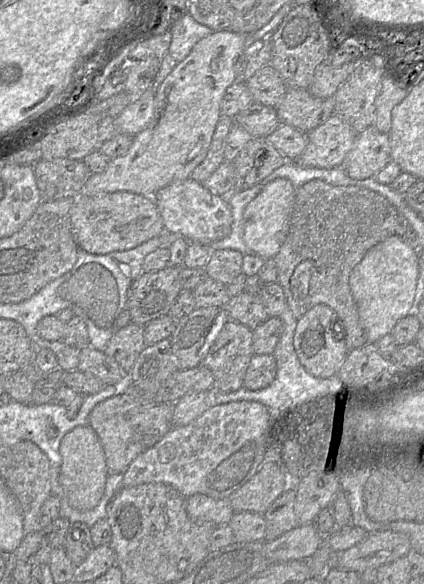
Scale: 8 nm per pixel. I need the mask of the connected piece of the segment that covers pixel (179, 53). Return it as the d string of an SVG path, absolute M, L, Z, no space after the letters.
M188 13L177 19L170 27L171 43L168 53L176 61L182 62L194 45L214 31L195 21Z

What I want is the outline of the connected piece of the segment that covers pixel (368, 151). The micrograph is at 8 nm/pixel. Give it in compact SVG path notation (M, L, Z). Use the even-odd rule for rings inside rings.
M369 126L356 134L342 168L350 178L363 180L375 177L390 161L388 134Z

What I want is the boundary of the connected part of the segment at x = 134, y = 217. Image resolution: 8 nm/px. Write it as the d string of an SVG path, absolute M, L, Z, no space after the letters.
M128 191L79 196L70 209L70 219L78 247L96 255L131 250L164 233L163 219L153 197Z

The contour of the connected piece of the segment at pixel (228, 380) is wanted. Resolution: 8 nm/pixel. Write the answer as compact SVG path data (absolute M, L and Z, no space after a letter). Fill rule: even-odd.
M229 320L223 326L207 355L201 361L199 366L209 369L213 374L215 391L229 393L243 386L246 370L251 357L254 355L252 349L252 331L243 324Z

